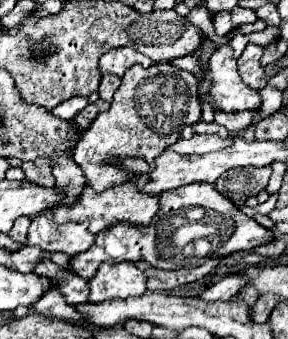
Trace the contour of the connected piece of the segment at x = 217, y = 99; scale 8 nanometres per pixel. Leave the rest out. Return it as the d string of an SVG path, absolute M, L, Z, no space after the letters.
M220 46L212 54L210 72L212 72L210 96L218 110L240 112L240 110L258 110L262 106L262 96L258 94L258 90L252 90L242 82L230 46Z

